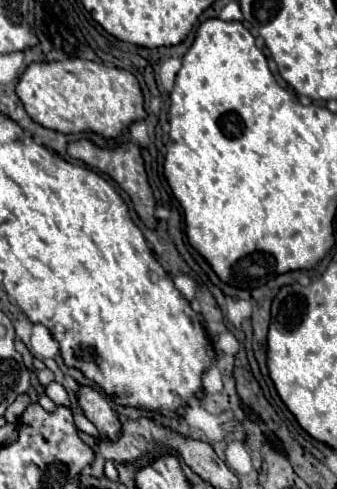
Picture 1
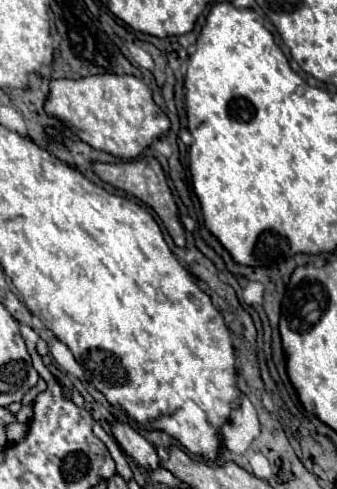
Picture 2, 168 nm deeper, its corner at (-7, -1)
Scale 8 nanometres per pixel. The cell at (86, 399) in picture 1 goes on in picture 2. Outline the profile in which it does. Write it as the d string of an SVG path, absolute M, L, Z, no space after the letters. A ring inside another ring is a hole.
M109 421L111 425L111 433L117 439L117 443L121 445L123 453L129 455L135 463L139 463L145 469L157 469L159 467L159 457L153 449L153 445L139 435L133 427L129 427L127 423L121 421Z

